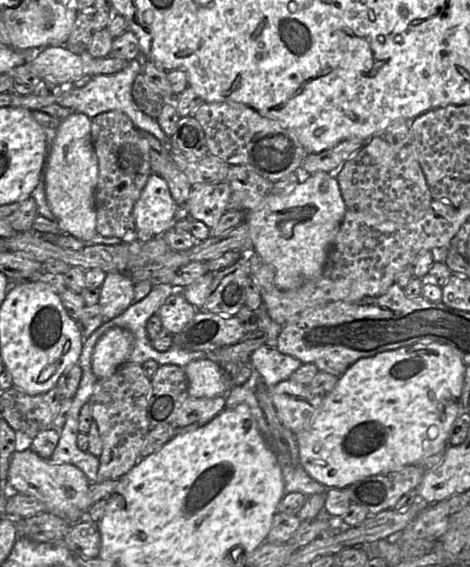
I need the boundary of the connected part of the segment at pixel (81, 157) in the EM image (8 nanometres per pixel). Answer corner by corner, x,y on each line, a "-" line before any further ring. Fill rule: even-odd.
74,112
61,121
45,165
46,199
61,233
82,242
96,234
94,194
98,181
98,158
91,137
91,118

